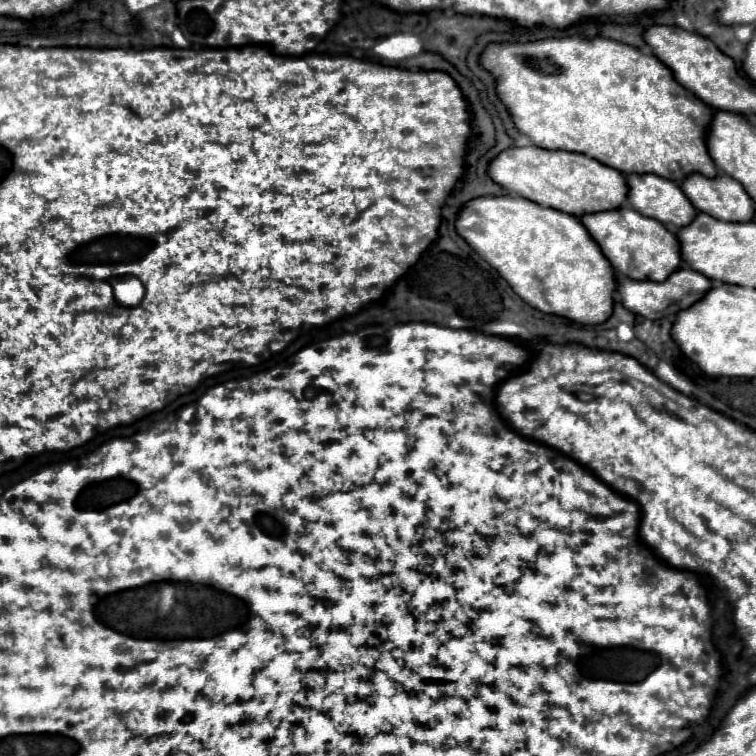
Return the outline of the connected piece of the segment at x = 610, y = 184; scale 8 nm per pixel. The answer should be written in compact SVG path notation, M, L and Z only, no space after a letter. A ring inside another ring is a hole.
M509 147L501 151L487 167L489 177L499 183L509 195L525 197L529 201L535 201L545 207L553 207L557 211L581 217L585 213L597 213L597 211L607 211L615 209L625 203L625 177L617 169L611 169L587 155L581 153L569 153L569 151L551 151L551 149L541 149L541 147Z

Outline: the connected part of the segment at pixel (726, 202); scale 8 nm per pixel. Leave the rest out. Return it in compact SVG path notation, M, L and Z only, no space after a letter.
M691 173L681 181L681 189L695 209L711 217L721 217L723 221L751 221L755 215L753 201L743 185L725 173L717 173L713 179Z

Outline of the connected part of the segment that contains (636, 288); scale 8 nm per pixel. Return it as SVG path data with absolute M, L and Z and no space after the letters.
M681 265L677 271L673 271L665 281L657 283L657 281L635 281L635 279L623 279L623 277L615 277L617 283L617 293L621 297L621 303L625 305L625 309L629 309L631 313L643 315L647 319L661 319L661 317L671 317L681 309L687 309L689 305L693 305L693 301L701 299L705 295L705 291L711 289L711 281L707 277L701 277L701 273L687 269L687 265Z

